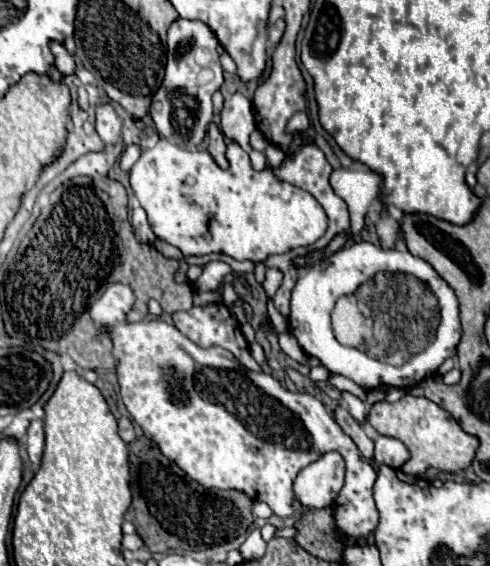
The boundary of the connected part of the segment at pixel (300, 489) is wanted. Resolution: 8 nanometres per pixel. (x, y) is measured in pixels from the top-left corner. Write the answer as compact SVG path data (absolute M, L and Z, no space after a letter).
M326 452L298 474L294 492L306 508L326 508L334 504L342 484L344 460L338 452Z

